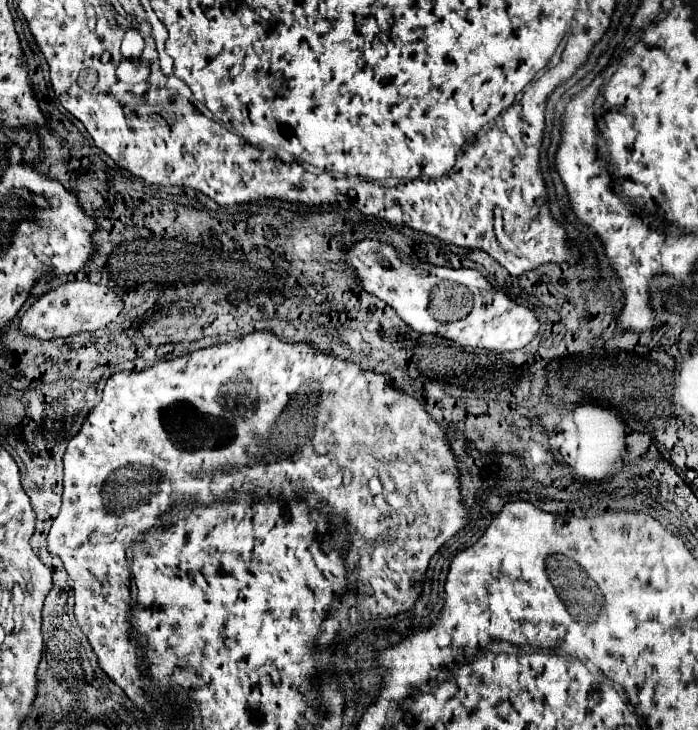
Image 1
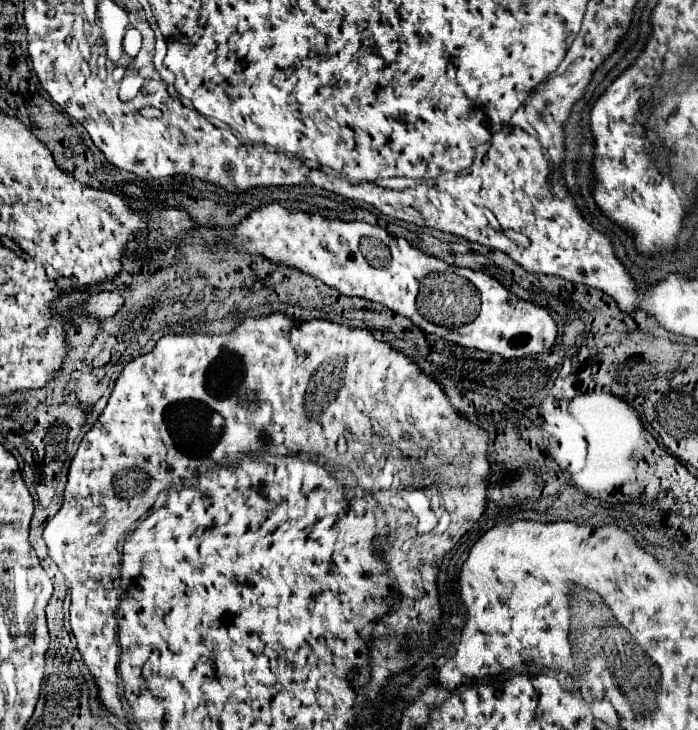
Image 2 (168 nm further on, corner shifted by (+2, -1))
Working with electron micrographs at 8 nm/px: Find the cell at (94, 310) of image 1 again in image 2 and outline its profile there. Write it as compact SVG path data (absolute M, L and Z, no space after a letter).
M93 292L83 310L97 320L109 320L121 310L121 306L123 298L117 292Z

